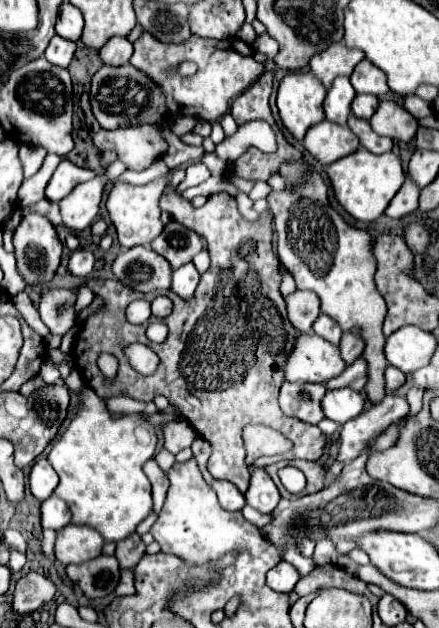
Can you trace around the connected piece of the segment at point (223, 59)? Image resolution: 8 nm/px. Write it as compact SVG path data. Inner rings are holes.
M143 31L141 37L135 43L129 43L127 37L111 37L99 51L99 57L105 65L125 65L131 59L131 65L147 73L159 87L163 87L167 97L167 109L171 115L193 115L205 121L221 119L229 103L243 93L255 79L261 77L265 65L257 63L253 59L253 47L243 45L239 39L227 39L227 41L215 41L215 39L201 39L197 35L191 35L189 41L183 41L181 45L165 45L157 41L151 33ZM183 61L197 61L199 69L193 77L181 77L175 73L175 67Z

